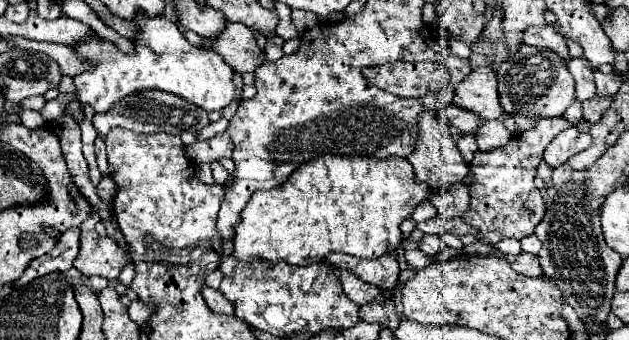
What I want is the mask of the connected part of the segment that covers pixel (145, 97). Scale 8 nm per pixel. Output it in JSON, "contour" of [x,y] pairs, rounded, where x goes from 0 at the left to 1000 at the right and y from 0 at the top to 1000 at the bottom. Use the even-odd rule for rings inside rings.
{"contour":[[[251,268],[213,274],[213,285],[200,285],[200,297],[191,297],[175,332],[149,338],[146,356],[149,356],[149,374],[159,397],[169,397],[178,374],[197,374],[197,379],[207,379],[207,385],[216,385],[216,391],[264,385],[264,391],[273,391],[273,397],[286,397],[289,385],[315,391],[334,362],[331,332],[324,321],[315,321],[312,309],[289,297],[289,285],[277,285],[270,274],[251,274]]]}

